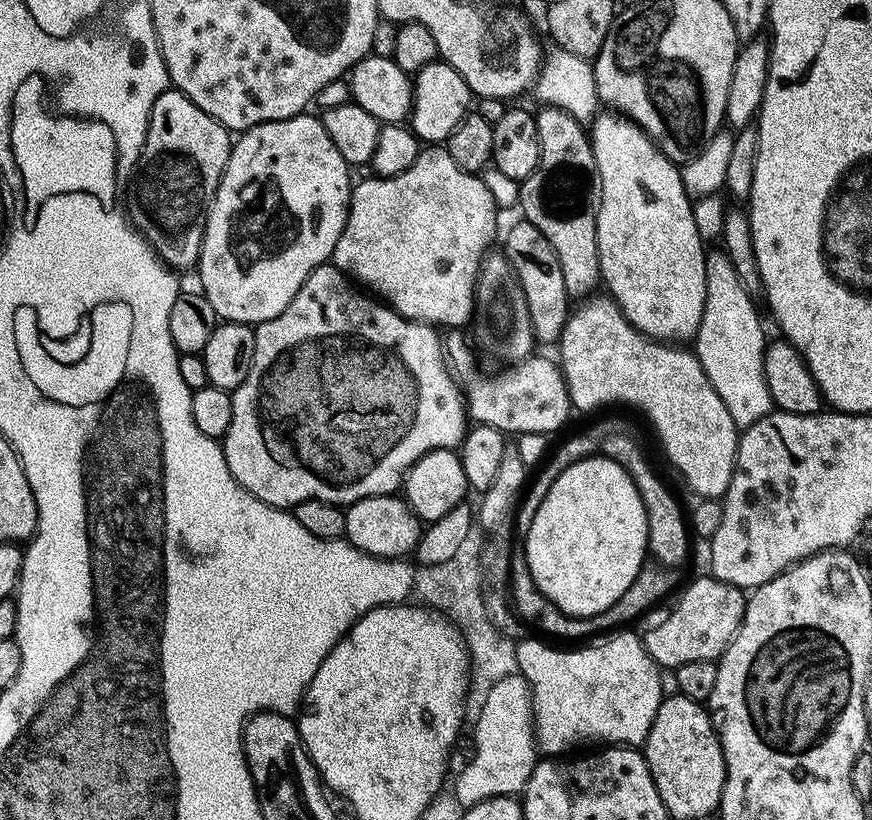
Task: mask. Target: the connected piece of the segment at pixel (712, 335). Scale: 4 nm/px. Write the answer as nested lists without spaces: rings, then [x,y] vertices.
[[[711,249],[708,252],[706,278],[707,300],[703,310],[703,320],[694,337],[694,351],[700,359],[704,372],[710,378],[715,392],[722,399],[726,410],[730,412],[731,420],[735,422],[737,429],[743,430],[770,413],[774,406],[764,374],[764,349],[766,347],[764,330],[754,306],[755,301],[743,286],[725,249]]]

